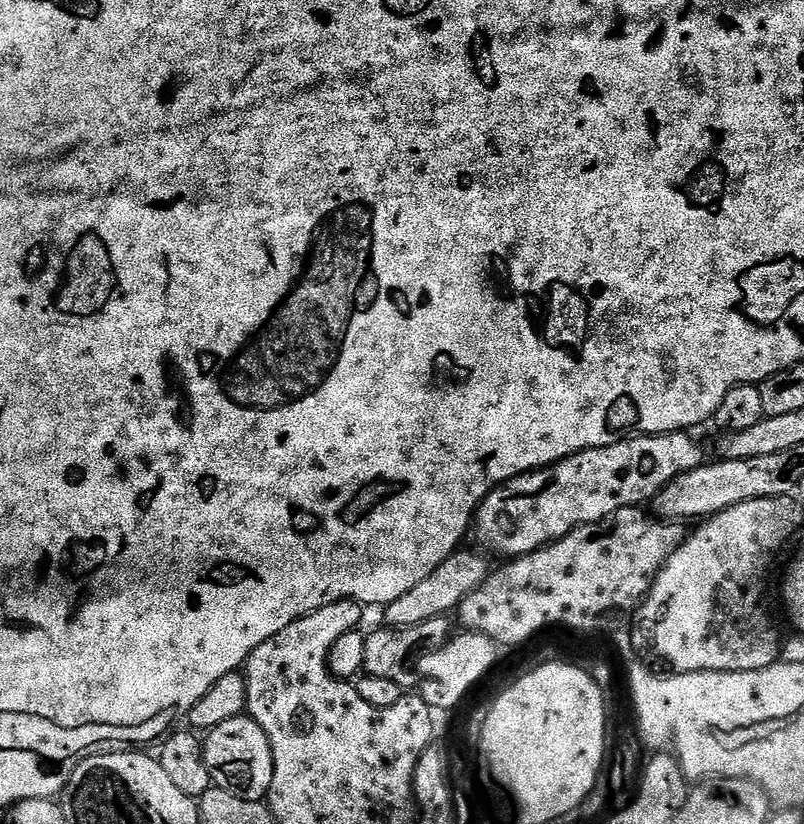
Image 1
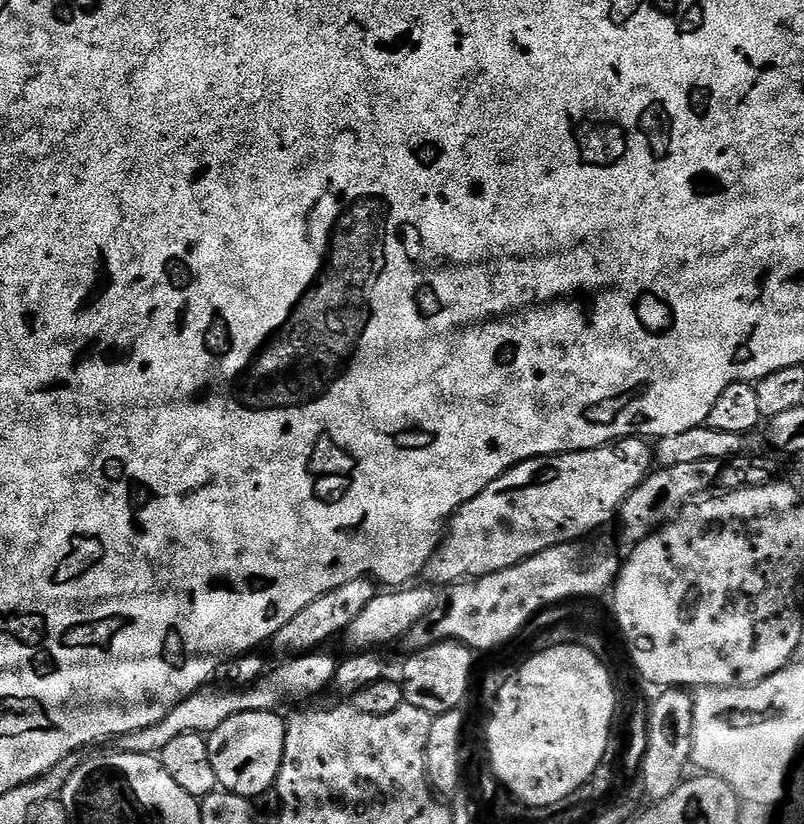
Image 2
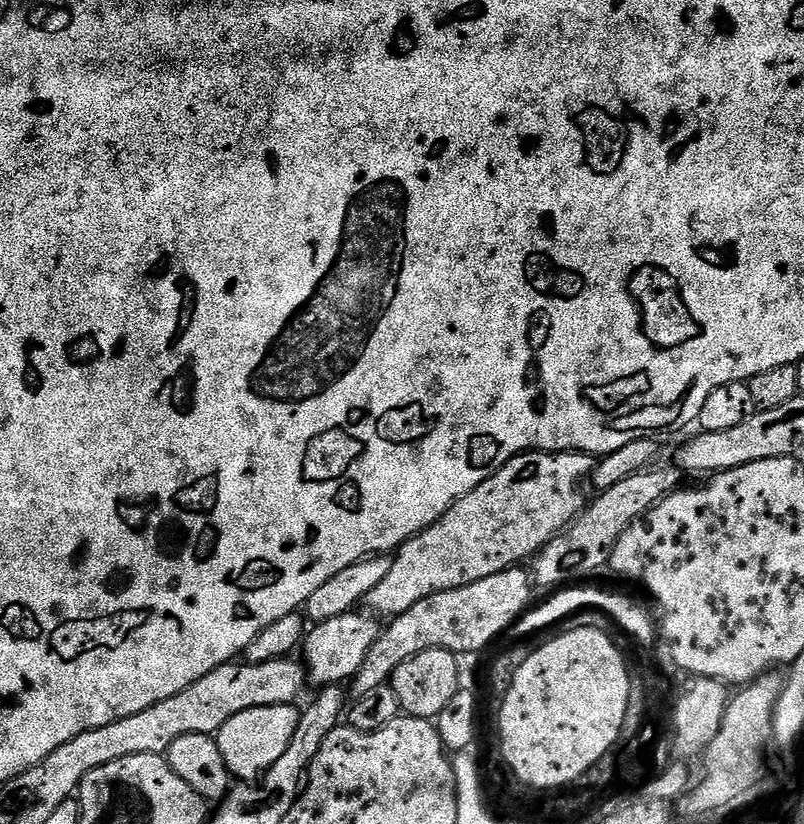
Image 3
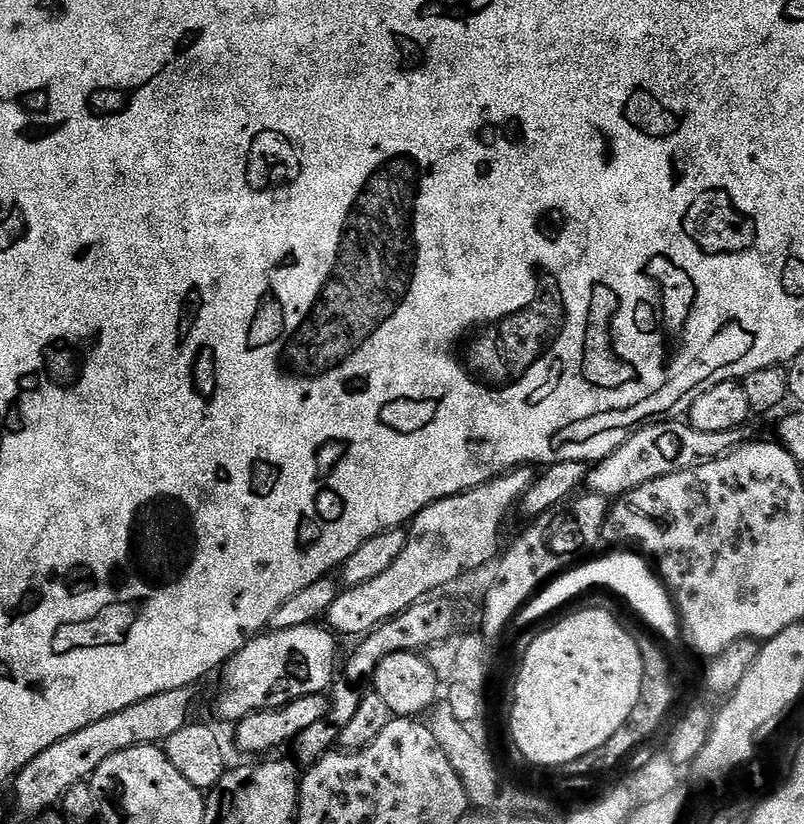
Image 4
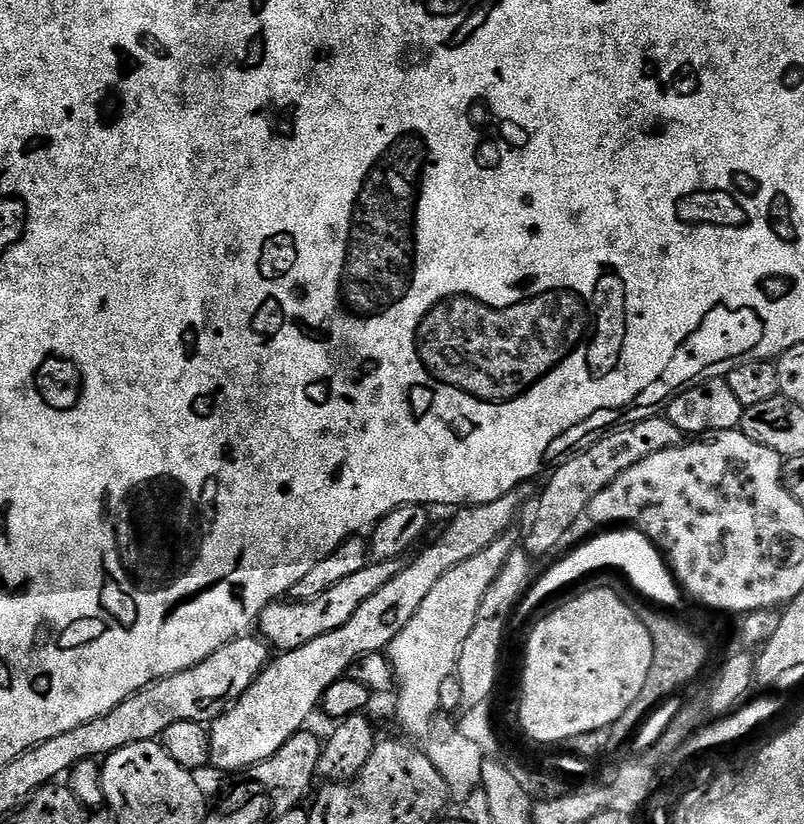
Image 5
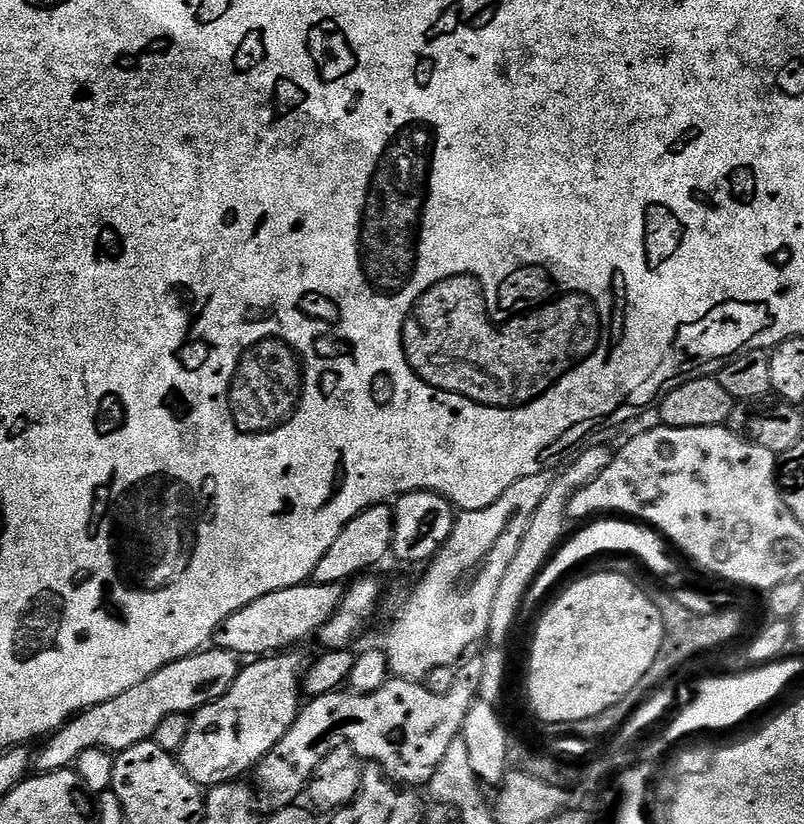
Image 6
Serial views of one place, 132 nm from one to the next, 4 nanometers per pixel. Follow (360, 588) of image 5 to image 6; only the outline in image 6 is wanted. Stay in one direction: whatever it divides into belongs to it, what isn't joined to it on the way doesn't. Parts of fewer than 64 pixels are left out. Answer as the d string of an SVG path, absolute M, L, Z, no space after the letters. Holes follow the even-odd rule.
M299 584L298 586L290 586L286 590L274 590L274 594L262 594L262 598L254 598L254 602L250 602L250 606L242 606L242 610L238 610L234 614L230 614L230 618L226 618L226 622L222 622L222 626L215 634L215 647L233 652L238 658L263 658L279 653L281 650L288 650L291 644L296 644L299 640L308 640L317 635L322 626L326 626L326 622L330 622L330 618L338 610L338 606L342 602L346 588L343 584Z

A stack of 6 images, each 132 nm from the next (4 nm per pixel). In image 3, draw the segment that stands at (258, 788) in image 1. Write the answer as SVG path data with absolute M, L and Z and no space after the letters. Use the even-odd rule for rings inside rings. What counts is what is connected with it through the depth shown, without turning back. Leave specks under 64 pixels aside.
M295 703L278 706L258 706L236 714L216 733L222 758L225 758L228 771L242 782L255 782L267 772L290 746L294 730L298 730L301 709Z

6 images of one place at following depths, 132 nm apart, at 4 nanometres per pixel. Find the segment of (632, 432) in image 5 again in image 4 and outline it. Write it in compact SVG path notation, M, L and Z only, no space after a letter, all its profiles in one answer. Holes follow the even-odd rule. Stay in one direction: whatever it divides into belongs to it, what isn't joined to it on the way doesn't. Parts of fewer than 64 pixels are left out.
M683 419L648 424L645 428L636 429L626 442L622 442L622 446L589 467L587 491L609 498L622 497L630 490L638 490L638 486L646 486L646 482L654 478L697 468L700 464L717 460L719 456L728 455L733 448L745 443L744 434L740 430L718 430L718 434L709 434L706 430L693 428Z

